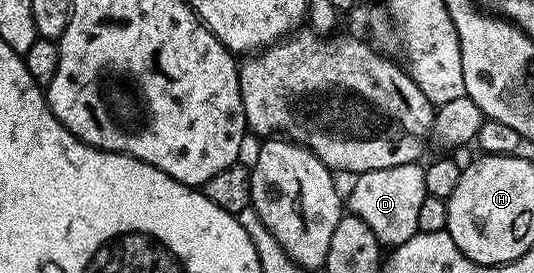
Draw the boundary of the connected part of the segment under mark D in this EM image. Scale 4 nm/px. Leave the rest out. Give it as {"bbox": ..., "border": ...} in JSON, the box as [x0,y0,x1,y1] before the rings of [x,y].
{"bbox":[346,162,427,249],"border":[[[419,162],[365,171],[353,180],[350,195],[347,194],[346,205],[349,212],[360,217],[383,246],[393,249],[404,244],[419,231],[417,213],[421,202],[427,197],[424,185],[425,171]]]}

